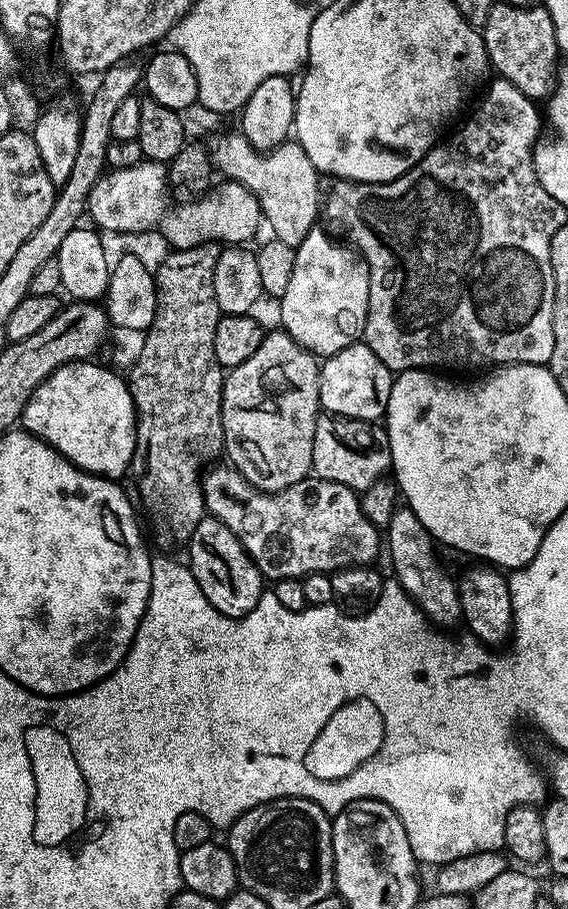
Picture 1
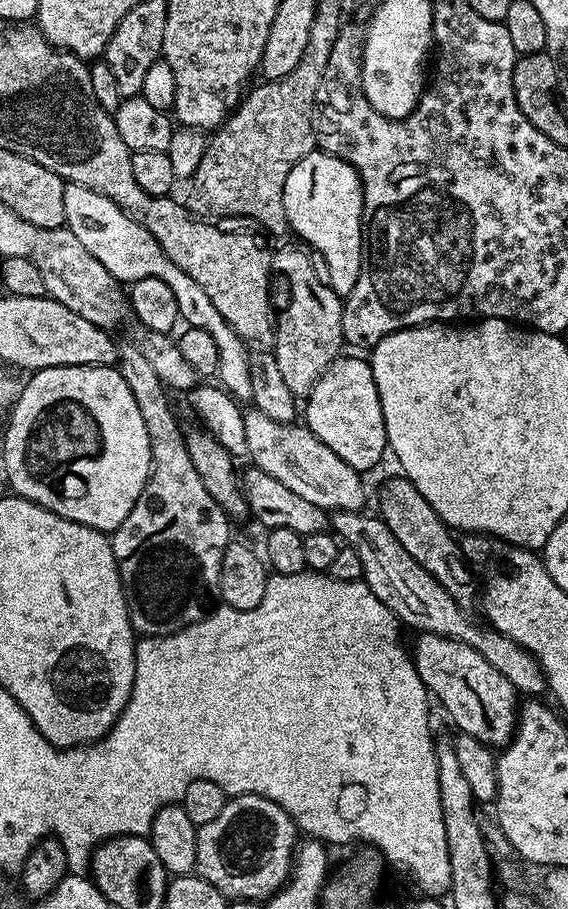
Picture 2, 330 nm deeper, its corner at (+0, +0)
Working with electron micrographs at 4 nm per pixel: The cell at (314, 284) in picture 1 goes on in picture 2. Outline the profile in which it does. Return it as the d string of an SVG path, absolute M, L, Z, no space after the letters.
M313 150L309 156L299 160L294 170L290 170L284 187L284 205L289 229L293 233L296 231L305 240L303 243L317 257L320 255L324 259L326 283L340 297L346 298L350 290L354 290L354 282L358 282L360 263L364 257L364 187L360 185L360 176L354 166L342 158Z

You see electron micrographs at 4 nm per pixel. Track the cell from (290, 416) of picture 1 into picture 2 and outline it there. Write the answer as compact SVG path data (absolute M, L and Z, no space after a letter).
M277 247L272 258L273 269L277 273L281 272L288 283L288 301L275 317L274 351L278 371L282 374L286 386L290 386L297 398L306 398L312 392L318 378L322 378L324 371L341 355L344 344L344 306L342 297L322 279L318 268L316 273L316 268L312 265L313 257L303 247L300 248Z

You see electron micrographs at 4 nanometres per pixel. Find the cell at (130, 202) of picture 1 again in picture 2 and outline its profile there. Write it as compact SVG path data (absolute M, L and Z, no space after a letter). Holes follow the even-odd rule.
M65 183L64 186L64 224L74 236L122 284L133 284L142 279L154 277L170 286L177 299L179 319L187 327L201 328L214 338L218 346L218 384L237 401L248 402L252 399L250 390L249 345L218 314L214 302L210 302L206 290L189 276L181 267L175 266L157 244L157 240L145 227L130 218L112 199L86 186ZM245 400L245 401L244 401Z

